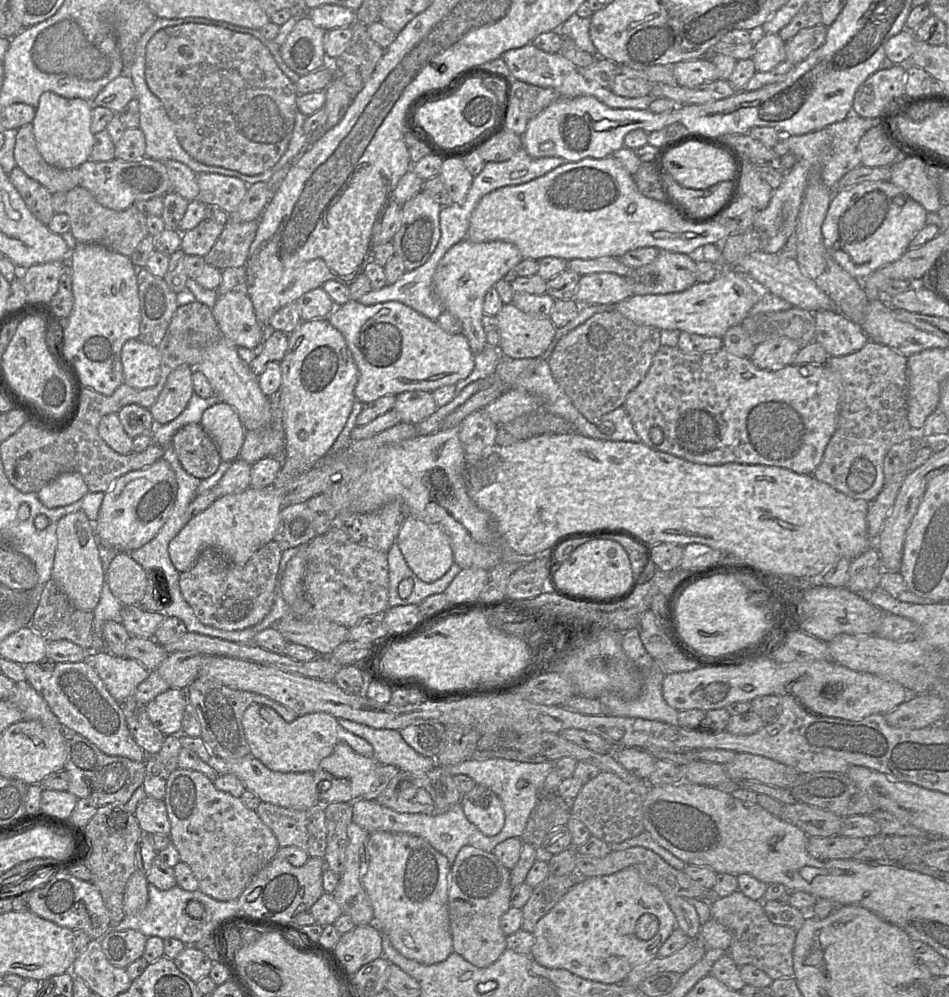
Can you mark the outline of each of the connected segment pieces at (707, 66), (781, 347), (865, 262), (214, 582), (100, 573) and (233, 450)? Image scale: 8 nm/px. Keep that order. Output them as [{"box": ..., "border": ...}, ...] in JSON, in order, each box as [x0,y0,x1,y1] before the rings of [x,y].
[{"box":[671,57,719,88],"border":[[[704,57],[679,62],[671,67],[677,84],[682,87],[692,88],[719,79],[716,66]]]},{"box":[749,337,802,369],"border":[[[788,337],[774,338],[757,345],[749,358],[760,369],[776,369],[793,363],[802,346]]]},{"box":[821,181,927,280],"border":[[[890,181],[863,182],[834,191],[821,231],[824,246],[831,257],[851,276],[864,280],[880,267],[898,260],[910,241],[926,225],[927,211]]]},{"box":[179,539,282,630],"border":[[[273,539],[242,566],[232,563],[218,548],[208,547],[187,572],[180,573],[179,587],[199,621],[226,630],[243,630],[260,623],[274,604],[274,589],[282,550]]]},{"box":[52,511,105,611],"border":[[[83,511],[70,513],[58,521],[56,535],[52,579],[76,608],[93,611],[100,601],[105,581],[101,546],[95,533],[94,522],[91,522]]]},{"box":[200,401,246,461],"border":[[[219,401],[203,412],[200,424],[216,444],[222,461],[239,458],[246,430],[233,407]]]}]

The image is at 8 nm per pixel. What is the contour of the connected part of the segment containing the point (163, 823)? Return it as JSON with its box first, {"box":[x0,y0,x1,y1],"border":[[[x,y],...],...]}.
{"box":[134,796,171,836],"border":[[[146,796],[138,802],[134,816],[143,832],[169,836],[171,825],[163,800]]]}

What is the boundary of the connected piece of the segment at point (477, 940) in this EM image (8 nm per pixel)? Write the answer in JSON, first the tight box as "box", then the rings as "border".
{"box":[448,846,511,968],"border":[[[473,846],[462,847],[451,865],[448,911],[453,951],[478,968],[494,963],[507,949],[500,919],[511,907],[510,870],[493,853]]]}

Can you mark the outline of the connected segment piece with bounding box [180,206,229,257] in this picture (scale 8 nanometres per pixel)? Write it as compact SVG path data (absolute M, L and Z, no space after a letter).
M207 206L203 220L193 229L181 233L180 249L186 255L204 257L213 247L229 221L229 215L217 206Z

